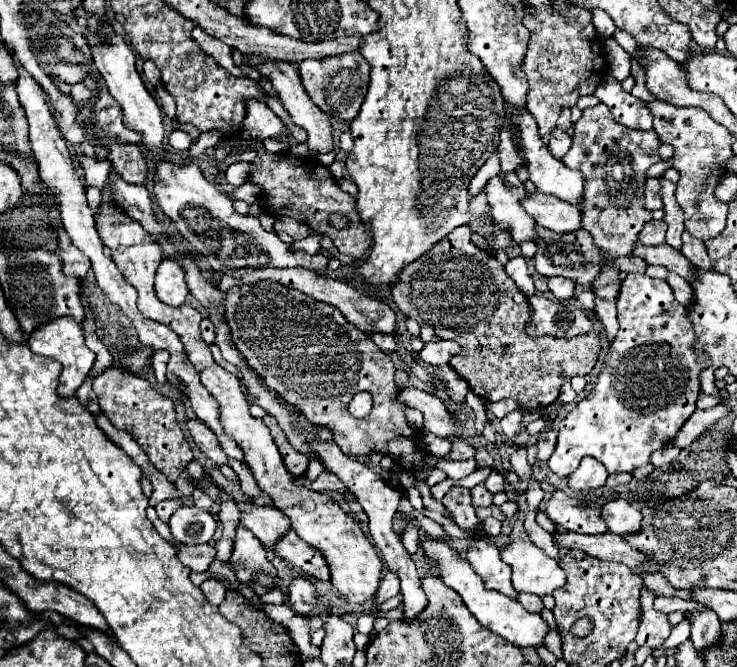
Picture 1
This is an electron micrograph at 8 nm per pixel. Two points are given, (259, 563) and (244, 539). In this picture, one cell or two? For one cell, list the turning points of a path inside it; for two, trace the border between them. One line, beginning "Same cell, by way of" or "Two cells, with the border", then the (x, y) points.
Same cell, by way of (257, 551)

